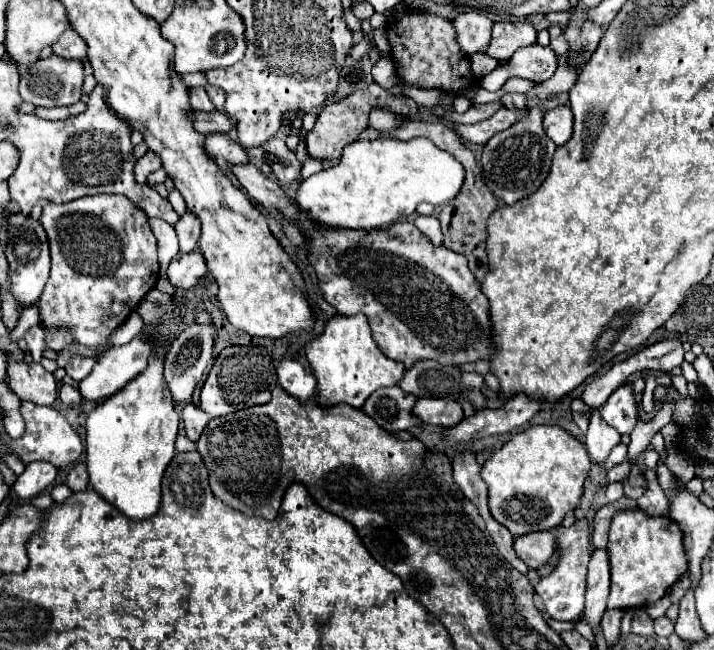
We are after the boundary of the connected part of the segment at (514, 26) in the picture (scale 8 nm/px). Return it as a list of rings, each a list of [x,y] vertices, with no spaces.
[[[497,22],[493,26],[493,40],[487,54],[495,60],[509,60],[517,48],[529,46],[537,40],[537,32],[531,22]]]

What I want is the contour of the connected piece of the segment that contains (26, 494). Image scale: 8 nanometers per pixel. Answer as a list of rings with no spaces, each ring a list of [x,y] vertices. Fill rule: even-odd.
[[[31,462],[31,464],[25,466],[25,472],[13,484],[13,492],[23,500],[31,500],[37,494],[41,494],[43,490],[53,486],[55,474],[57,474],[57,468],[53,464]]]

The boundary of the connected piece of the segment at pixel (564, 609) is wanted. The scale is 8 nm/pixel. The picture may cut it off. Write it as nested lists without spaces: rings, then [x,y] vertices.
[[[577,520],[569,528],[561,526],[557,528],[557,548],[561,550],[559,564],[555,570],[541,578],[541,582],[535,586],[535,594],[539,596],[545,612],[553,620],[579,620],[583,616],[585,608],[585,576],[587,576],[587,564],[589,564],[589,524],[587,520]]]

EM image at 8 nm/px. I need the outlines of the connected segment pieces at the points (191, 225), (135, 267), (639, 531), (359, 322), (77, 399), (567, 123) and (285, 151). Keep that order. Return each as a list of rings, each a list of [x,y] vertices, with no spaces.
[[[185,212],[177,226],[177,236],[179,236],[179,248],[181,252],[193,252],[197,248],[197,242],[199,242],[199,220],[195,218],[193,212]]]
[[[121,194],[113,196],[83,196],[69,204],[47,204],[41,214],[41,224],[51,244],[51,280],[47,282],[41,298],[39,312],[43,326],[69,326],[79,344],[103,354],[109,350],[109,336],[125,322],[139,300],[155,286],[159,276],[157,240],[149,228],[149,216],[137,210]]]
[[[623,510],[613,516],[609,530],[609,564],[611,594],[607,608],[639,608],[649,606],[665,596],[665,592],[687,572],[687,556],[683,550],[683,532],[667,516],[649,516],[643,510]]]
[[[333,316],[325,332],[311,344],[307,344],[307,360],[313,368],[313,374],[319,382],[317,386],[317,402],[321,406],[333,406],[345,402],[353,408],[361,408],[365,400],[377,390],[385,386],[395,386],[405,374],[405,366],[401,362],[387,358],[377,342],[371,336],[367,318],[357,316]]]
[[[63,384],[61,390],[59,390],[59,400],[67,406],[79,406],[81,404],[81,394],[75,386],[69,386],[69,384]]]
[[[553,108],[545,114],[543,120],[543,128],[547,132],[547,136],[557,144],[563,146],[571,134],[573,134],[573,112],[571,108]]]
[[[271,138],[263,144],[265,162],[271,166],[273,174],[277,176],[279,184],[289,184],[301,178],[301,162],[297,160],[295,152],[285,146],[285,140]]]

